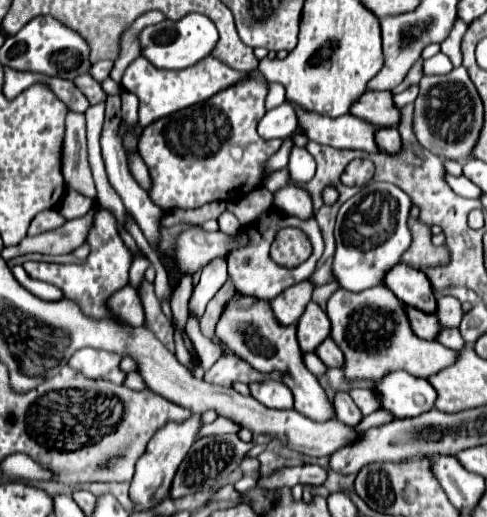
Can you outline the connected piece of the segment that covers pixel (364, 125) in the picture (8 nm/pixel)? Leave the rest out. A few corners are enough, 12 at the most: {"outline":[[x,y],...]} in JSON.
{"outline":[[294,106],[318,144],[376,154],[376,126],[352,114],[322,118]]}

